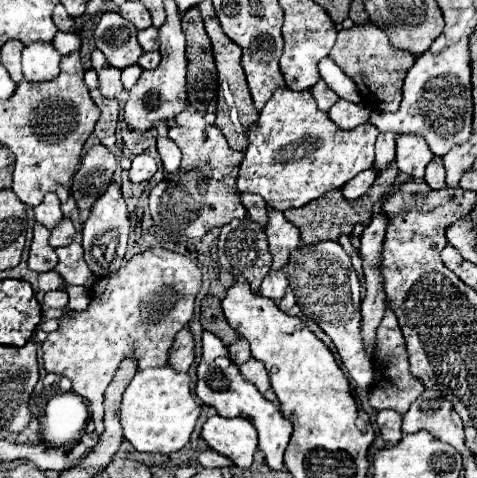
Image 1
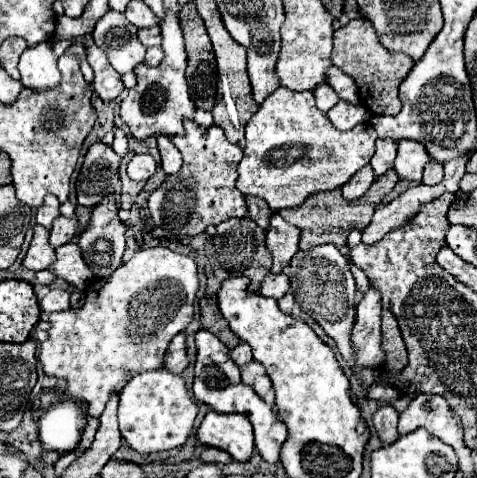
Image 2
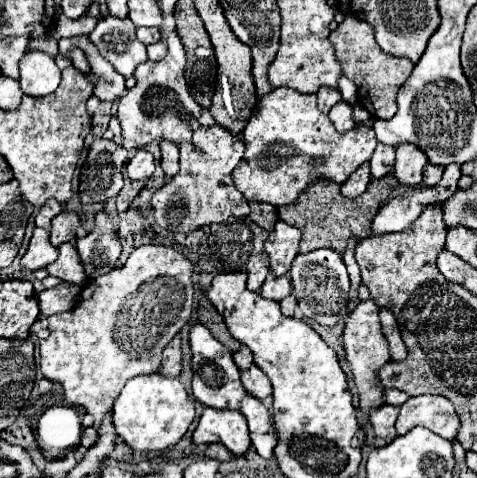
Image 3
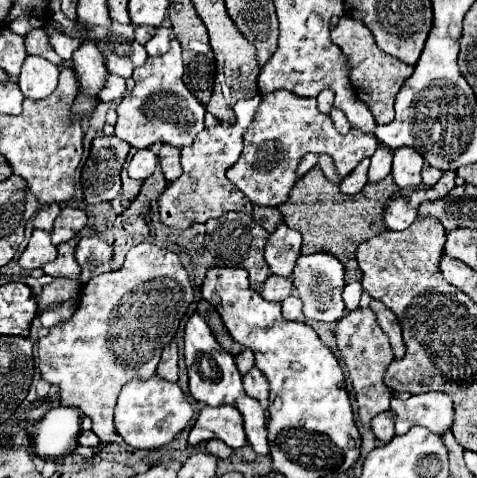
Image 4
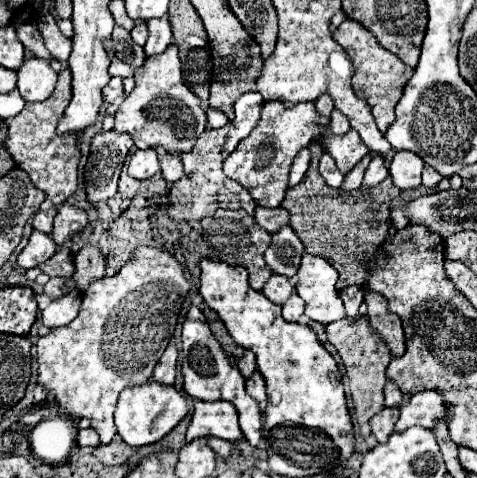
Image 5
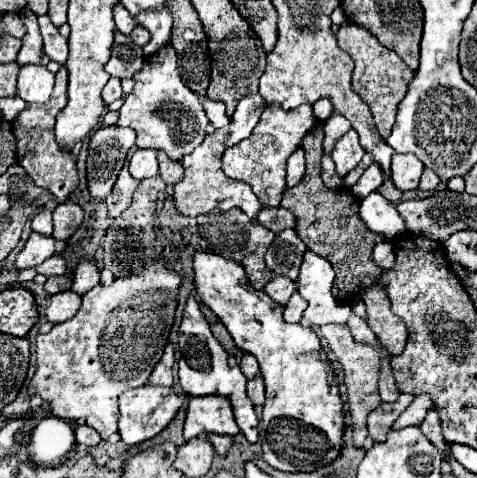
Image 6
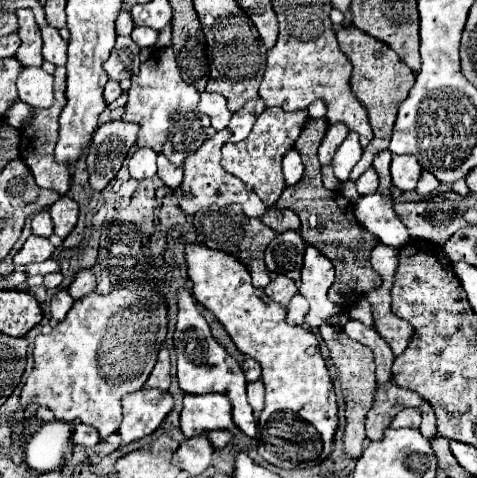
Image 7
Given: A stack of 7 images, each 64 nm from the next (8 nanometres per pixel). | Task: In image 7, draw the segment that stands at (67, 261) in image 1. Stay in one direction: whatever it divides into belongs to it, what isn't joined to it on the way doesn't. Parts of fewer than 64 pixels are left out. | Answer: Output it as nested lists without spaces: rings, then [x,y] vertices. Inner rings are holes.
[[[50,258],[50,260],[40,262],[40,264],[30,264],[30,266],[26,268],[26,274],[28,274],[28,276],[34,276],[34,274],[46,276],[46,274],[52,274],[52,272],[58,272],[58,270],[60,270],[60,264]]]

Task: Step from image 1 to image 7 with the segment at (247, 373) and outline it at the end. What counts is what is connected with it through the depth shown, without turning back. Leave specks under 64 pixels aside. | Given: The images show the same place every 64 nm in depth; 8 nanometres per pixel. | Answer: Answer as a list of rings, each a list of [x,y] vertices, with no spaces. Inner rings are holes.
[[[262,380],[248,382],[248,402],[254,408],[254,414],[258,416],[264,408],[264,384],[262,384]]]

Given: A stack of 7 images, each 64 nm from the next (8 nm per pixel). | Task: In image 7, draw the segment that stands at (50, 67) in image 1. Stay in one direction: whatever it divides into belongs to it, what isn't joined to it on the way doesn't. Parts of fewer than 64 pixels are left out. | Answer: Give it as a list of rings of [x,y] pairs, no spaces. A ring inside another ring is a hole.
[[[28,66],[18,76],[18,96],[32,108],[48,108],[54,100],[52,82],[52,74],[44,72],[42,68]]]

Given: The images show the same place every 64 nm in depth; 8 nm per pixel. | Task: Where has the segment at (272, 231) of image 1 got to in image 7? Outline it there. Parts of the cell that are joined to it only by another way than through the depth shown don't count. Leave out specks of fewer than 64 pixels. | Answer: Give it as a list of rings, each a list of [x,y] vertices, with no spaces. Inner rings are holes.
[[[298,230],[278,234],[266,248],[266,266],[272,274],[284,274],[294,282],[300,278],[306,242]]]

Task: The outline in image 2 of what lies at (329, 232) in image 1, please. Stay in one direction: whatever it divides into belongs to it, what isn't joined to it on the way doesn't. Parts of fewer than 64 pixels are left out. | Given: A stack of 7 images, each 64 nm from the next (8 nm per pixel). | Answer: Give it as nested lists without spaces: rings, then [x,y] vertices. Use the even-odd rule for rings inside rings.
[[[390,168],[384,176],[376,178],[372,182],[370,190],[364,196],[360,196],[358,200],[346,200],[342,196],[342,192],[336,188],[332,192],[316,194],[316,196],[312,196],[312,200],[306,200],[300,208],[288,208],[288,210],[280,212],[280,216],[286,222],[290,222],[290,224],[300,228],[300,232],[302,232],[300,234],[300,250],[308,250],[308,248],[314,248],[316,244],[326,244],[326,242],[332,242],[338,248],[344,248],[350,230],[354,230],[354,228],[364,230],[370,224],[376,206],[384,200],[386,194],[392,192],[396,182],[398,182],[398,174],[394,172],[394,168]]]

